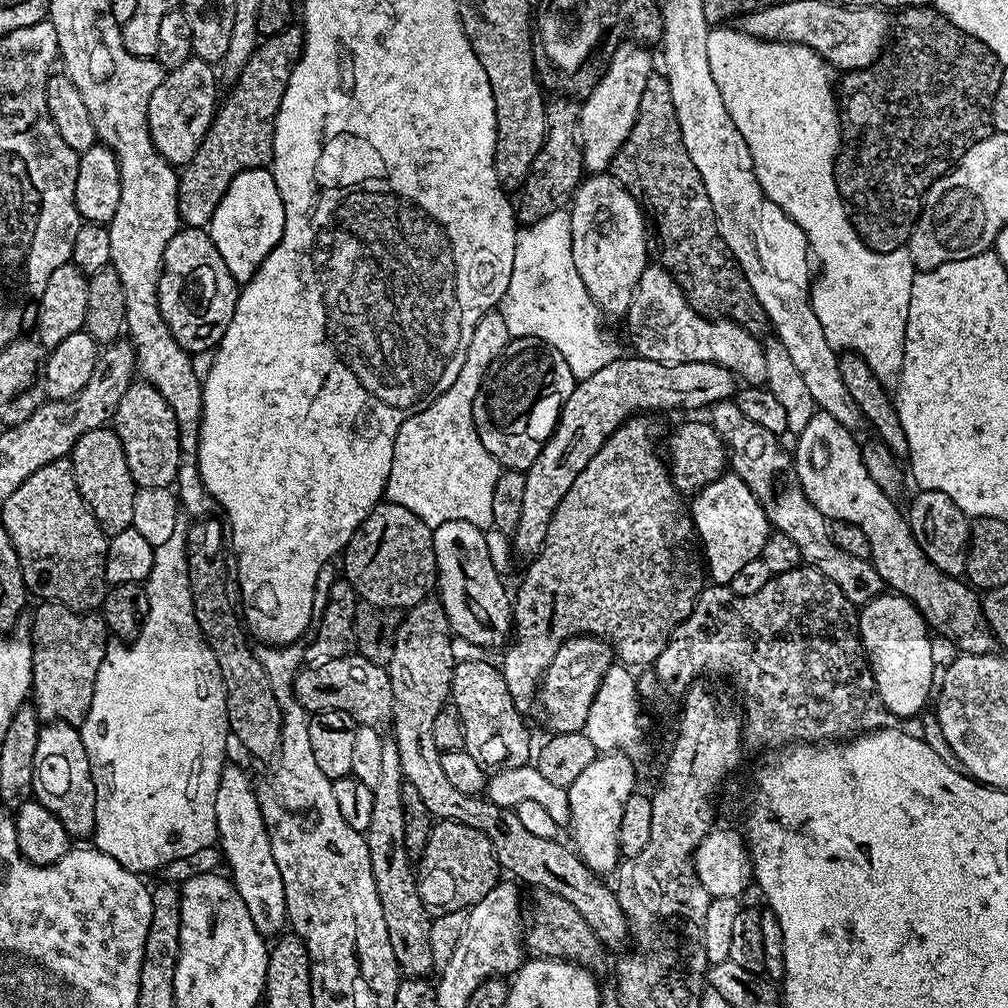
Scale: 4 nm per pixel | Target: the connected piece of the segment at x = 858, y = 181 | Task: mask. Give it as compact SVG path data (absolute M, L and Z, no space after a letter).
M921 6L919 8L906 8L895 17L894 24L900 27L900 33L895 33L894 39L887 45L886 51L880 59L870 68L861 68L858 72L847 73L848 88L852 92L843 93L842 96L842 147L838 153L836 162L836 185L840 191L841 198L854 213L854 223L856 232L864 240L869 248L875 252L892 252L896 248L903 248L912 237L912 228L916 225L916 219L920 216L920 206L924 199L924 193L939 176L943 176L949 168L955 165L957 160L961 160L982 138L991 136L994 129L992 127L992 103L994 94L998 94L998 82L1002 78L1005 69L1000 63L1000 59L988 49L978 38L966 34L954 26L954 22L946 19L941 12L936 11L932 6Z

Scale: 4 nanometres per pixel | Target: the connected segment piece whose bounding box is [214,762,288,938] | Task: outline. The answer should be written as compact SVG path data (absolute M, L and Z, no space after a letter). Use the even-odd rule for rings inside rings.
M232 762L225 763L218 778L218 790L214 798L214 818L223 863L226 868L228 864L227 871L230 873L232 885L238 890L242 902L246 902L246 910L250 910L250 919L254 922L254 926L265 938L283 933L288 911L282 874L278 874L278 862L274 862L274 854L270 850L270 838L264 825L254 783L252 784L251 778Z

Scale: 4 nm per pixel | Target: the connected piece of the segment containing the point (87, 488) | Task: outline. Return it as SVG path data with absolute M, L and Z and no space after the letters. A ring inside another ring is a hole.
M115 427L95 428L82 434L82 438L78 438L78 442L72 447L70 459L78 490L104 535L110 538L132 527L137 487L130 474L130 466L126 466L126 454Z

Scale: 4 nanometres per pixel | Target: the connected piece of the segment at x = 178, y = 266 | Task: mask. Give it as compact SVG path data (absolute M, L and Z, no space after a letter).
M181 227L179 232L170 238L162 258L162 270L158 282L158 306L162 318L166 318L166 326L170 326L170 334L189 354L195 352L212 352L226 334L226 326L230 326L230 318L234 318L238 285L236 279L226 270L226 262L222 262L222 254L218 254L218 246L214 246L211 235L203 228Z

